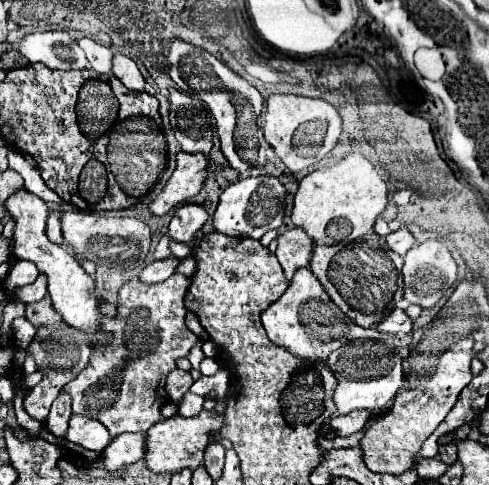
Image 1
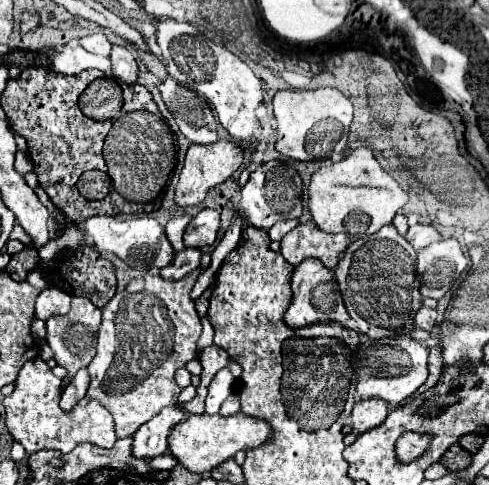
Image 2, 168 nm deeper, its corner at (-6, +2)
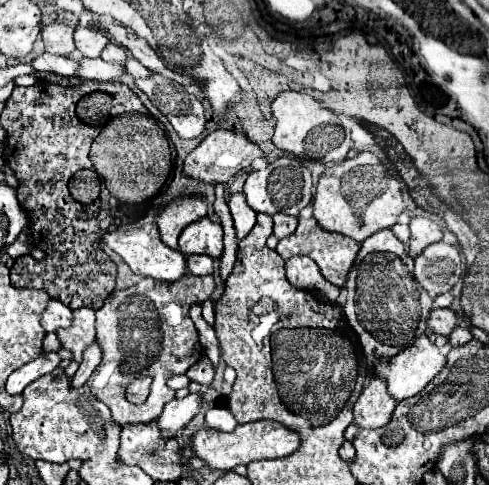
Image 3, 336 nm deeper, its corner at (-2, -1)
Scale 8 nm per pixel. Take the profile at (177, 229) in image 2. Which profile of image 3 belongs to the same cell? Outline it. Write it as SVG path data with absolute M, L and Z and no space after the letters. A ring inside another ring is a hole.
M180 198L170 202L164 210L158 212L156 224L160 230L160 238L172 250L178 250L180 232L206 216L206 200L202 198Z

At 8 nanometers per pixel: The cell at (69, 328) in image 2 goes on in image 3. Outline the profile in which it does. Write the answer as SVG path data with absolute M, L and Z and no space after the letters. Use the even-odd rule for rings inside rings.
M78 308L74 312L74 322L70 328L60 328L56 330L56 336L62 344L62 348L72 352L72 360L80 362L82 352L92 346L94 342L94 310L92 308Z

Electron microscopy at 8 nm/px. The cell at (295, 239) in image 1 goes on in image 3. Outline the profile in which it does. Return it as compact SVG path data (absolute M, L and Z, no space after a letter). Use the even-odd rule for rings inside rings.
M298 218L298 220L300 222L298 222L296 232L290 234L290 236L286 236L286 238L282 238L278 242L276 252L284 260L290 260L292 256L306 254L308 258L312 258L318 264L318 268L322 270L322 274L326 276L326 280L330 280L336 286L344 286L344 278L348 276L348 270L350 270L350 266L352 266L352 262L354 262L354 258L356 258L356 254L360 250L360 244L354 242L352 238L344 236L344 234L322 230L314 218L308 218L308 220L306 218Z

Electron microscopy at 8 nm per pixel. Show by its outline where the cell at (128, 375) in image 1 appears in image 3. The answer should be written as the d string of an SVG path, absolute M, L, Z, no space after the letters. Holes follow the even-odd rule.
M184 274L176 282L142 278L130 288L114 290L104 300L104 306L96 310L96 342L102 350L102 362L92 372L88 388L110 408L116 424L126 426L132 422L152 422L160 416L164 404L176 396L176 392L166 386L168 378L174 374L186 374L186 370L204 354L194 322L188 316L188 308L194 302L202 304L210 298L212 290L212 276ZM140 376L150 376L154 382L148 400L138 406L126 398L126 388Z

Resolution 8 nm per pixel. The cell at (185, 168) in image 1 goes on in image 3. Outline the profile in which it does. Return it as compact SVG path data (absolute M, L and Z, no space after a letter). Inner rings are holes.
M216 130L216 132L210 132L188 154L188 158L184 160L184 176L196 178L196 180L206 182L206 184L226 184L236 172L244 170L246 166L252 164L254 158L260 158L260 156L264 156L260 152L260 148L252 140L248 140L246 136L234 134L230 130Z

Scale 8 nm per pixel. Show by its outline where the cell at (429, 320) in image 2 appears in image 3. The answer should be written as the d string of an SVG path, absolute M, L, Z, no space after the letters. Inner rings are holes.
M432 308L426 326L430 332L448 336L456 326L458 326L458 314L450 308Z

